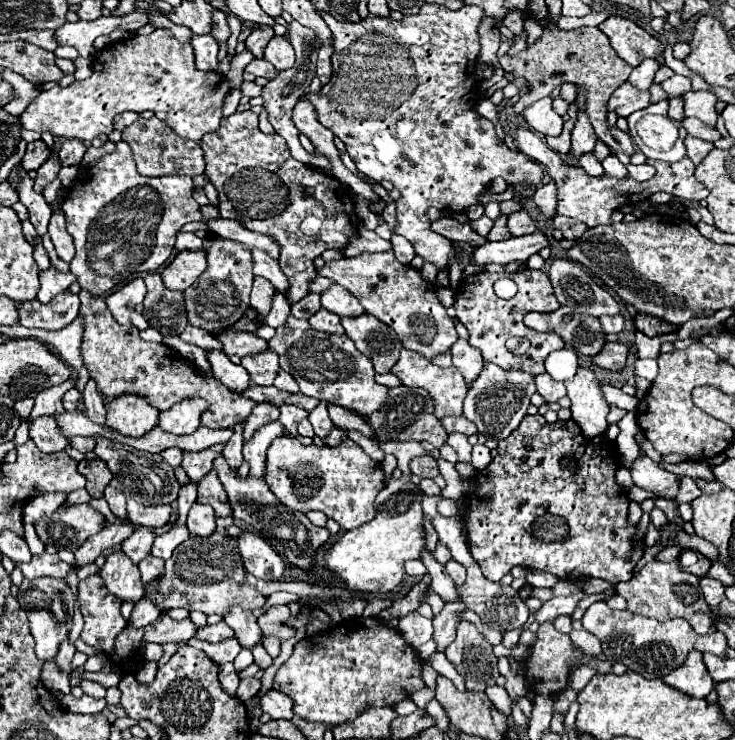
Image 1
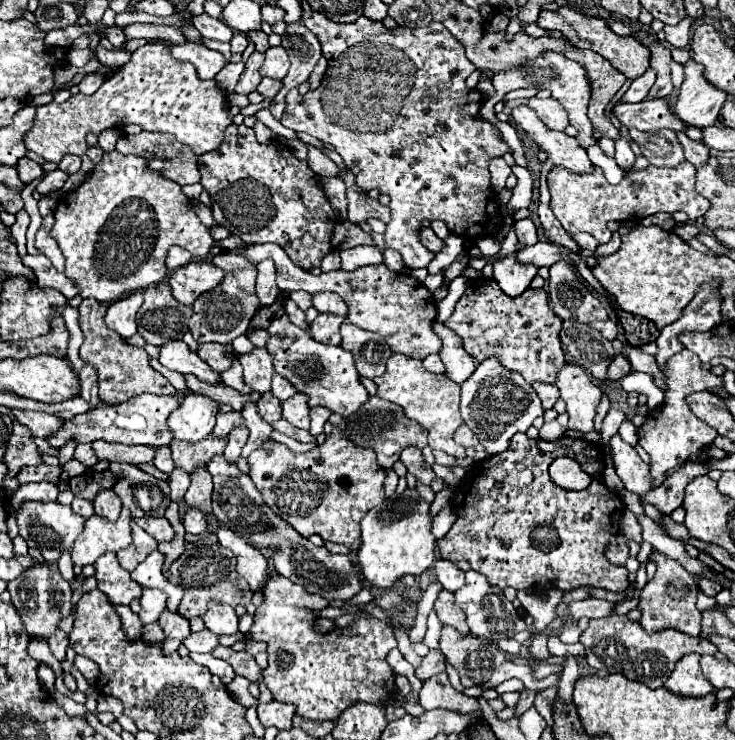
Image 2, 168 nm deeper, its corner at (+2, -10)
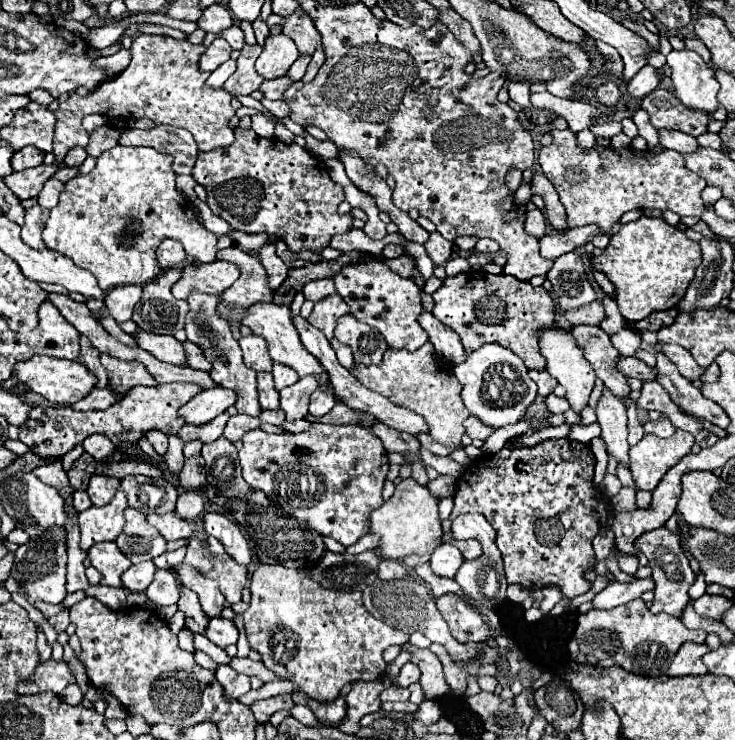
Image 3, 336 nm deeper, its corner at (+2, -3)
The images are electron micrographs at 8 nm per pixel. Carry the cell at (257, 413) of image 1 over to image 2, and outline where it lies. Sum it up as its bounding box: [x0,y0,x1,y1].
[257,392,281,424]

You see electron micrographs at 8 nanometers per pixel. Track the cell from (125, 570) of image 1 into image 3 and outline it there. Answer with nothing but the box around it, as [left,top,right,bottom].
[87,541,131,587]

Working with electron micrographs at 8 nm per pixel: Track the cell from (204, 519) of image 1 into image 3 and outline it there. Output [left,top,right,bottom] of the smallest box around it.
[175,491,203,519]

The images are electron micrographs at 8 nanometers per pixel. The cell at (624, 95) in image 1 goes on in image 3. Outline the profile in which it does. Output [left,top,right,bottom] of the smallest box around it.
[641,89,711,137]

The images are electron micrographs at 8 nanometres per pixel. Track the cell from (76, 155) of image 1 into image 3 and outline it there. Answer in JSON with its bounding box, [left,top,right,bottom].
[65,147,87,167]

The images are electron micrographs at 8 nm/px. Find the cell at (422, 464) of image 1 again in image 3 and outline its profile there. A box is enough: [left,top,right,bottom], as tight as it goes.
[369,421,421,463]

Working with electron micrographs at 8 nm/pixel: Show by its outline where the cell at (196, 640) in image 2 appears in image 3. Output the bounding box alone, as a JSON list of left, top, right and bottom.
[207,617,239,647]

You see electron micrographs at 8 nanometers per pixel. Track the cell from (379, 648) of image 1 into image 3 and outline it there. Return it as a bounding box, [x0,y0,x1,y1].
[243,563,409,701]

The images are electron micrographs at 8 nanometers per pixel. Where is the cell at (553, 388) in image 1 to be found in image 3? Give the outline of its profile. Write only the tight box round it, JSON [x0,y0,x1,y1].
[529,371,557,397]

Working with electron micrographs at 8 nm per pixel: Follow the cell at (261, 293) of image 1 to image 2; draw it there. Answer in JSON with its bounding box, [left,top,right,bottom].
[257,260,279,306]

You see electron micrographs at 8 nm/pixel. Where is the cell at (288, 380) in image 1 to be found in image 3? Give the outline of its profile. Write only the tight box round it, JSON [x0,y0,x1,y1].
[273,365,299,391]

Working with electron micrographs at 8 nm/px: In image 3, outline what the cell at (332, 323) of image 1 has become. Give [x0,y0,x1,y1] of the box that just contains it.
[307,293,349,339]

